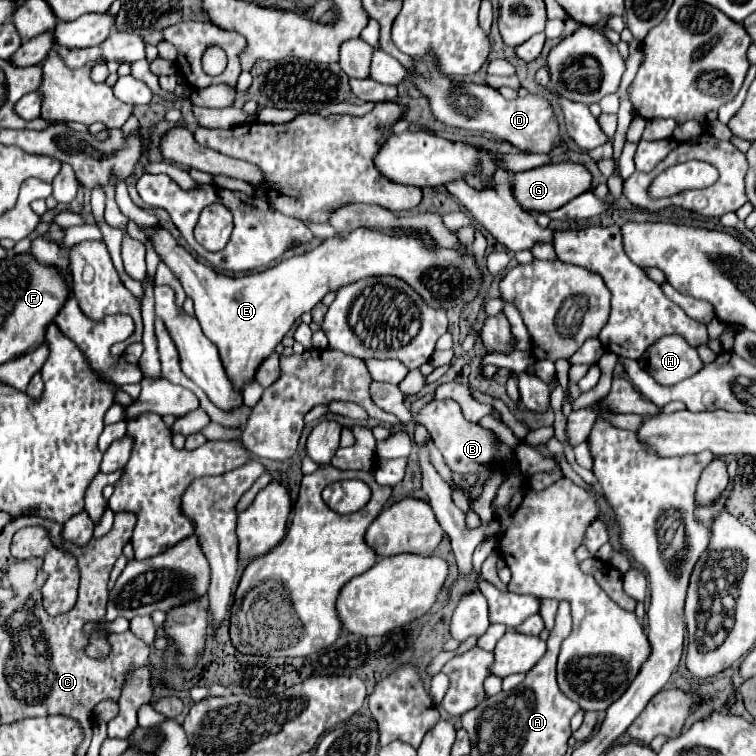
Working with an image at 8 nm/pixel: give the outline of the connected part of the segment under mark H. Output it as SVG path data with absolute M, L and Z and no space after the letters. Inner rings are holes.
M664 336L664 340L658 340L638 362L662 386L674 386L674 384L690 378L704 366L698 352L694 348L688 348L688 344L684 344L684 340L680 340L680 336Z

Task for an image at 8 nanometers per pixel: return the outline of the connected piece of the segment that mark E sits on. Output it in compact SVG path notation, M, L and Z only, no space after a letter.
M148 228L144 232L154 240L158 256L182 282L186 296L194 300L194 314L202 332L218 348L224 370L238 392L254 380L260 364L274 352L292 324L304 312L310 312L330 290L338 290L364 276L392 274L408 280L428 304L444 310L470 302L480 290L480 270L466 246L460 250L440 248L428 232L424 232L424 240L416 240L412 236L396 238L380 230L362 228L340 240L328 238L314 250L282 260L264 272L238 278L216 274L210 266L198 262L164 228Z

